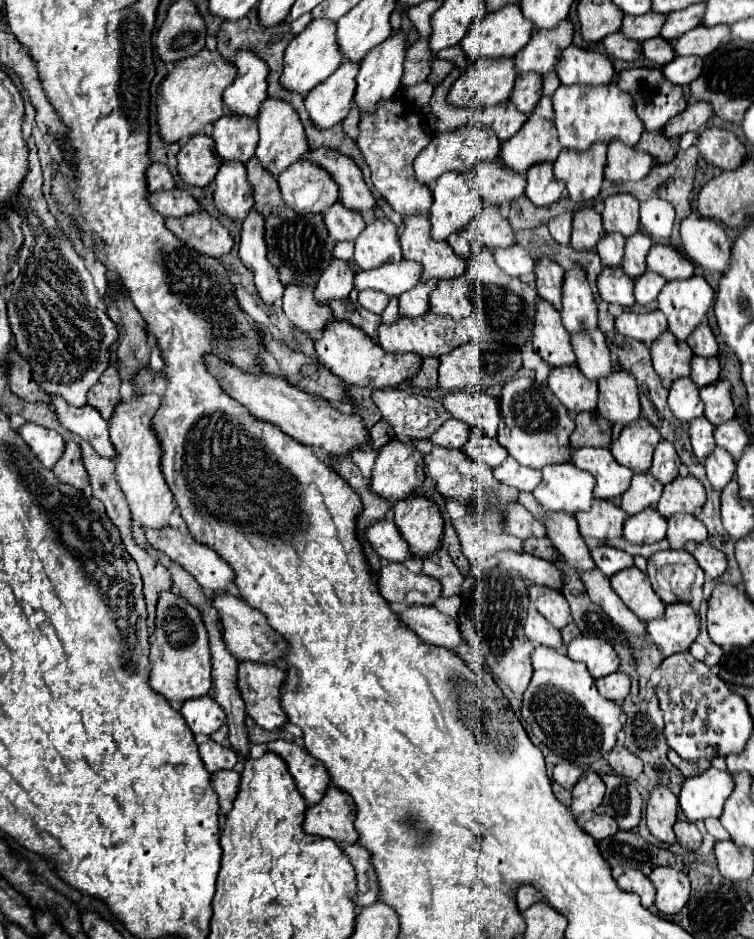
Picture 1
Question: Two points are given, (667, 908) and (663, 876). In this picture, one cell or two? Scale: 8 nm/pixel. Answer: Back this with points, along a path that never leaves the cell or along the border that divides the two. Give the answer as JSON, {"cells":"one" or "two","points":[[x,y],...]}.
{"cells":"one","points":[[670,883]]}

